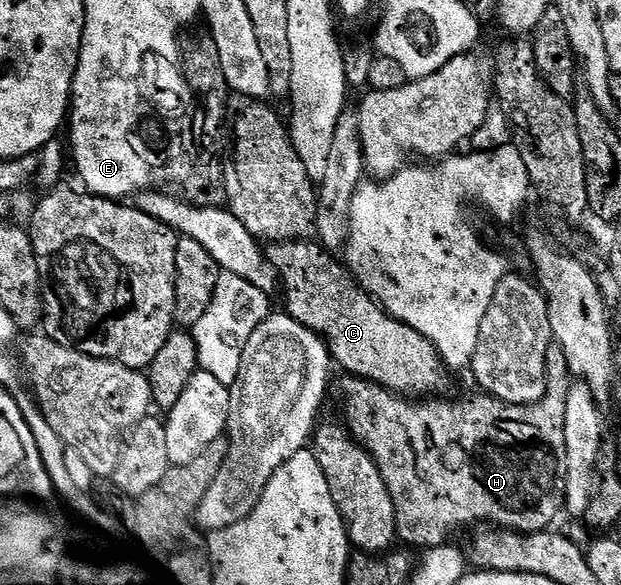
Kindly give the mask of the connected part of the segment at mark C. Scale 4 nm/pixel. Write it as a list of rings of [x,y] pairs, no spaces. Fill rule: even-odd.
[[[290,240],[268,245],[265,258],[275,267],[281,286],[287,289],[286,313],[301,325],[318,332],[322,341],[327,343],[332,359],[338,365],[340,362],[348,375],[375,382],[400,396],[443,396],[448,393],[449,370],[434,344],[424,334],[417,332],[417,328],[391,315],[374,294],[363,288],[350,269],[335,259],[338,257],[332,251],[323,249],[315,240]]]

